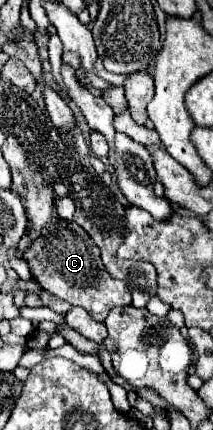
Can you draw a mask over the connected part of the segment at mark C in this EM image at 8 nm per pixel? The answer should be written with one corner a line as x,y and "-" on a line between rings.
55,215
55,221
45,227
41,237
25,251
25,259
31,263
33,279
41,285
41,289
51,295
69,301
71,305
87,309
95,321
103,323
113,307
131,305
131,293
123,281
115,281
107,275
103,267
99,247
89,239
89,235
77,225
67,223

